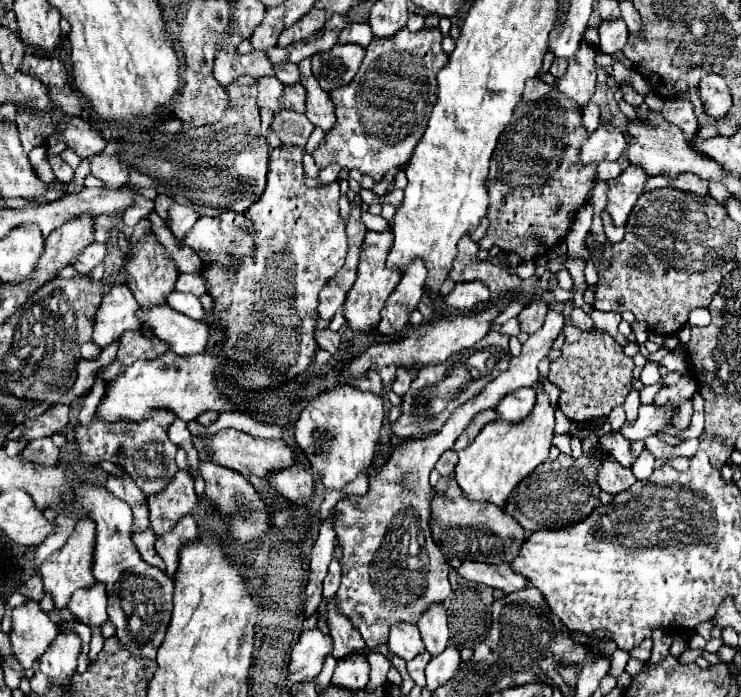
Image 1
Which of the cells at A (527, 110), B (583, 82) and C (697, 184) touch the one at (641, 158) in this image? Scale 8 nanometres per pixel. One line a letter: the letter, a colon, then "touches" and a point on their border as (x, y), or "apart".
A: apart
B: apart
C: touches (685, 172)

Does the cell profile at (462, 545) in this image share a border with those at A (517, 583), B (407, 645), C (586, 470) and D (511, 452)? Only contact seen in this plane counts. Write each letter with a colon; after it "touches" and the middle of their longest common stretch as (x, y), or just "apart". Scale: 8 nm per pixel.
A: touches (486, 562)
B: apart
C: touches (514, 520)
D: touches (482, 501)

